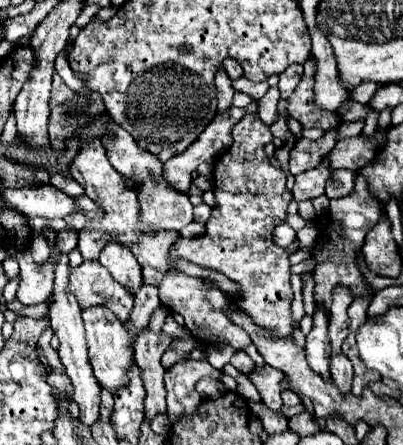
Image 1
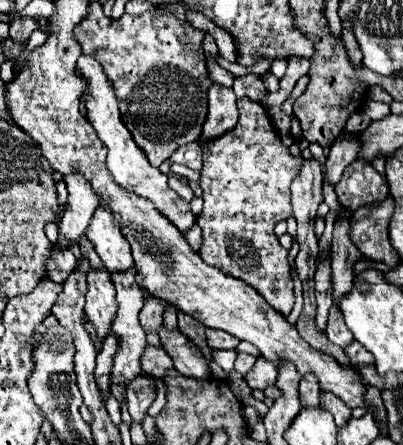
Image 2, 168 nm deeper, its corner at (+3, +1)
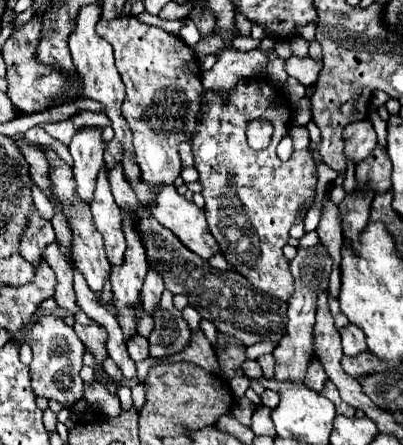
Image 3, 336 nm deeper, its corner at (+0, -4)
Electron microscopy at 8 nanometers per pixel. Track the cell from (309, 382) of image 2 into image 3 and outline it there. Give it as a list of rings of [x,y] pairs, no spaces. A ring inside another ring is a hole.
[[[313,359],[311,365],[309,365],[309,369],[307,369],[307,375],[305,375],[307,387],[311,387],[313,391],[321,391],[325,381],[327,381],[327,373],[325,373],[321,361],[319,359]]]

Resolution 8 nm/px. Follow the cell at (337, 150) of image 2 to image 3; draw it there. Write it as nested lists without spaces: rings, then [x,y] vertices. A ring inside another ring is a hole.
[[[367,119],[347,125],[347,129],[343,131],[343,139],[345,139],[345,157],[353,159],[357,163],[363,157],[367,157],[371,153],[371,149],[377,147],[375,129],[373,129],[371,121],[367,121]]]

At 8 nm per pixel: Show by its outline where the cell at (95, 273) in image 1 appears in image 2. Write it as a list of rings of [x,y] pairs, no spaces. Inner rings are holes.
[[[52,250],[46,270],[52,272],[52,276],[50,276],[52,280],[56,280],[58,284],[64,284],[64,280],[72,274],[74,266],[76,266],[76,260],[70,250]]]

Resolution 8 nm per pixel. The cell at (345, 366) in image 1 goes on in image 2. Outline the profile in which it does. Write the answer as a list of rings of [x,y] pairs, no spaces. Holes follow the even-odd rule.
[[[330,312],[330,320],[328,320],[328,326],[326,326],[326,336],[332,344],[336,344],[340,348],[346,348],[352,342],[352,334],[348,332],[340,312]]]

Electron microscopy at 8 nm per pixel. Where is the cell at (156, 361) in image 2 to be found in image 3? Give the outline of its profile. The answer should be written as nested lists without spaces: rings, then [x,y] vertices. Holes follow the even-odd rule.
[[[135,335],[135,337],[129,339],[129,343],[125,343],[125,345],[127,345],[127,351],[129,351],[129,357],[131,357],[135,363],[147,359],[147,355],[149,355],[149,343],[147,343],[145,337]]]

